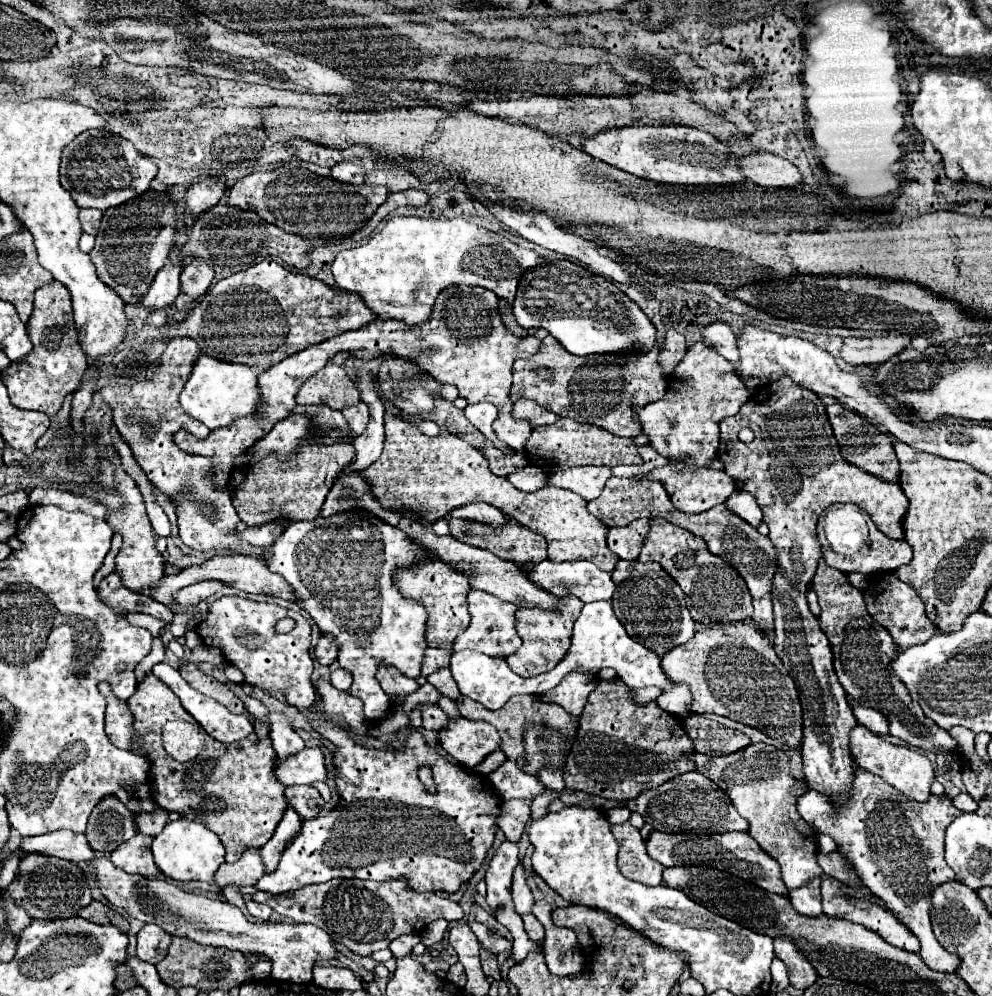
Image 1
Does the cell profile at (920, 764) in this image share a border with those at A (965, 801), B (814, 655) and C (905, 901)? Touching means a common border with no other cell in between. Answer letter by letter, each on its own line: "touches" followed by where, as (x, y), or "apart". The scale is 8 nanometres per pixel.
A: apart
B: touches (849, 747)
C: touches (892, 785)

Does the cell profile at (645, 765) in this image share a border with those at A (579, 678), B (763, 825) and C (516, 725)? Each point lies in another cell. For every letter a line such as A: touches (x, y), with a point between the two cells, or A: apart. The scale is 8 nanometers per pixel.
A: touches (587, 699)
B: touches (692, 760)
C: touches (576, 730)

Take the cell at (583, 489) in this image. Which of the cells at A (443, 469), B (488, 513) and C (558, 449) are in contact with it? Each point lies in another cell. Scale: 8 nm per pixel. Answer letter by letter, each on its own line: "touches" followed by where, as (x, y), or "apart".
A: touches (569, 490)
B: apart
C: touches (581, 465)

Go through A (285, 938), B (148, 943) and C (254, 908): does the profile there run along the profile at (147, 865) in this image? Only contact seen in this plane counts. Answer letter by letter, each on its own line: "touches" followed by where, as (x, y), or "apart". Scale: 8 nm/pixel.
A: touches (128, 872)
B: apart
C: apart

